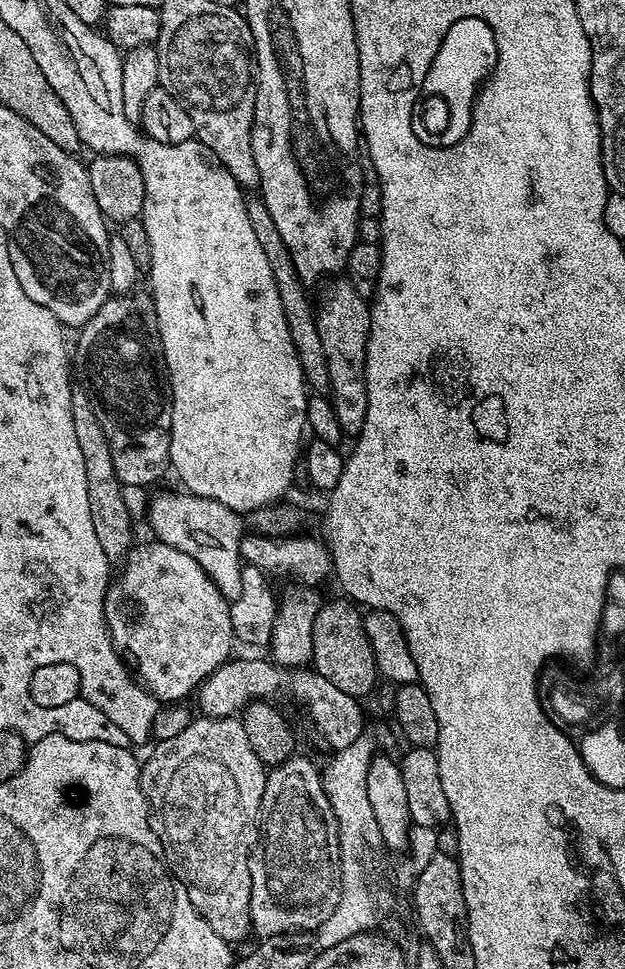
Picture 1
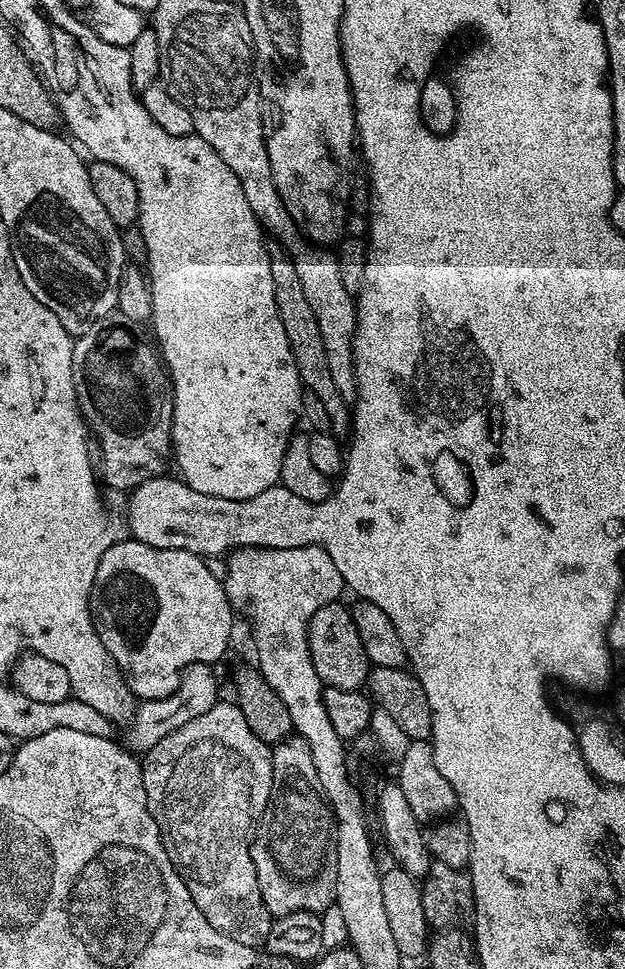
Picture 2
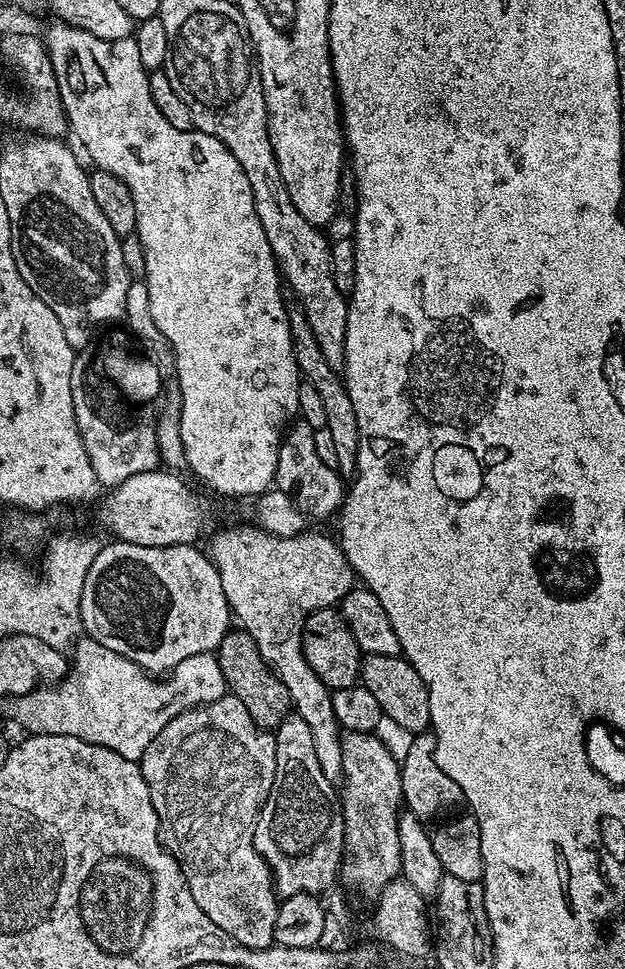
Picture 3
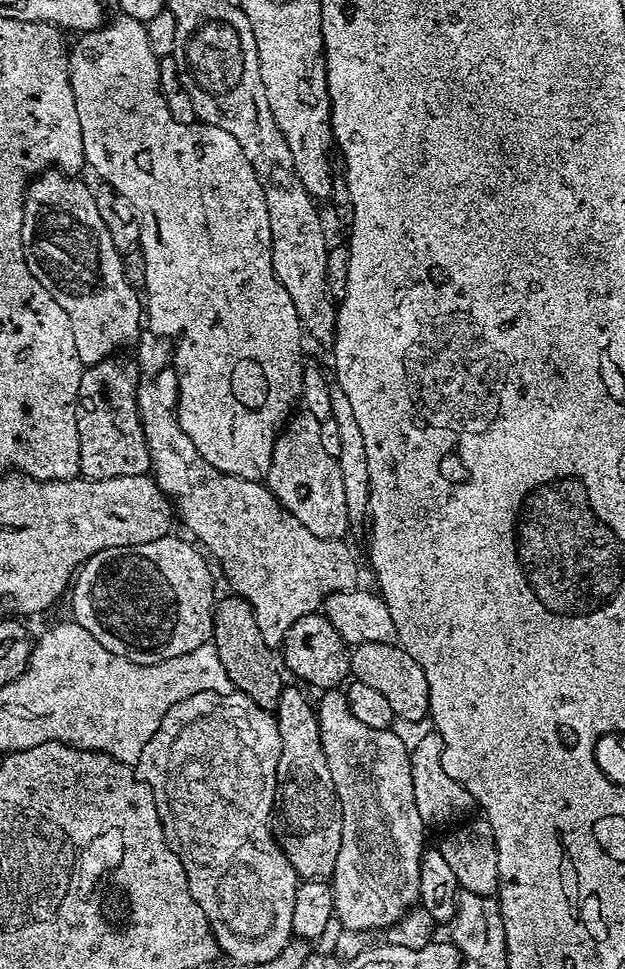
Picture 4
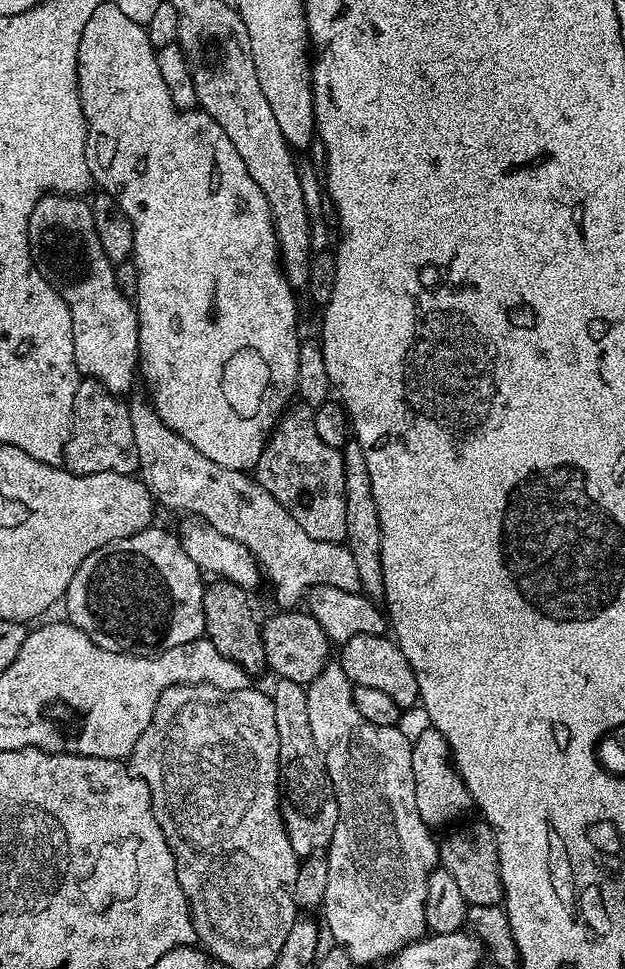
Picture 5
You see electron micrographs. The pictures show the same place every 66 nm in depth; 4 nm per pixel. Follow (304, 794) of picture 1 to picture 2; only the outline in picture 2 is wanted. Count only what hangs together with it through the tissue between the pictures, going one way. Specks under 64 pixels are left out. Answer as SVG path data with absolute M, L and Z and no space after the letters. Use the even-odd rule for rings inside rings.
M291 735L272 748L272 789L268 804L254 828L250 841L252 861L258 874L258 890L262 890L262 902L274 918L308 911L323 914L333 907L335 883L338 877L338 838L336 816L318 782L318 770L314 770L314 758L310 746L298 735Z

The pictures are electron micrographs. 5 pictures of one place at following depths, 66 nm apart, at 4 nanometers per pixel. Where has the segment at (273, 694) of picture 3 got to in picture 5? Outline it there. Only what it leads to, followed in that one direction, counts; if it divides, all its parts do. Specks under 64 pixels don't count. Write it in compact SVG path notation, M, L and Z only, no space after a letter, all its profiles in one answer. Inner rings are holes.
M213 579L204 590L204 636L226 658L238 662L249 674L256 674L259 668L265 667L264 647L260 637L261 621L256 621L252 613L252 600L249 589L240 588L229 580Z

